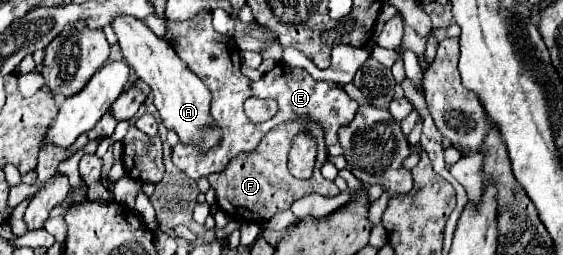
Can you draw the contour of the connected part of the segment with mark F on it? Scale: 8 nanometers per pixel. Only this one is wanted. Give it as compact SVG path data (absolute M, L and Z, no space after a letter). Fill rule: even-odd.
M284 123L274 127L258 145L258 149L254 153L250 153L250 157L242 157L242 161L234 161L234 165L226 167L226 173L216 173L210 175L210 187L216 191L216 205L232 219L238 221L238 215L242 217L242 221L256 221L256 223L266 223L274 213L290 209L290 205L296 199L302 199L304 195L310 193L320 193L324 197L334 197L340 193L340 189L334 185L334 181L328 181L320 175L320 167L328 161L328 153L324 147L324 129L316 123ZM302 129L310 131L312 137L318 141L318 159L316 159L316 167L314 167L314 175L310 181L298 181L294 177L290 177L288 169L286 169L286 157L290 151L290 141L302 133Z

